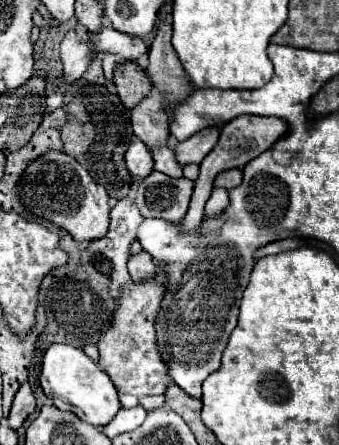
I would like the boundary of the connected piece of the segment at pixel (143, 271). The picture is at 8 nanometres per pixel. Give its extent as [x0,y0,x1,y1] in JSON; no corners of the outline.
[129,251,157,281]

